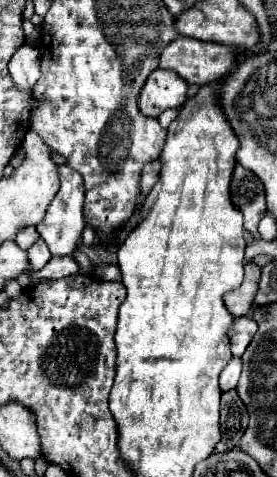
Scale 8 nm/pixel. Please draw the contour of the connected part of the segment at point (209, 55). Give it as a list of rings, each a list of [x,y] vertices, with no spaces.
[[[180,36],[162,50],[160,68],[174,70],[188,84],[202,86],[230,72],[234,58],[234,48],[226,44]]]

